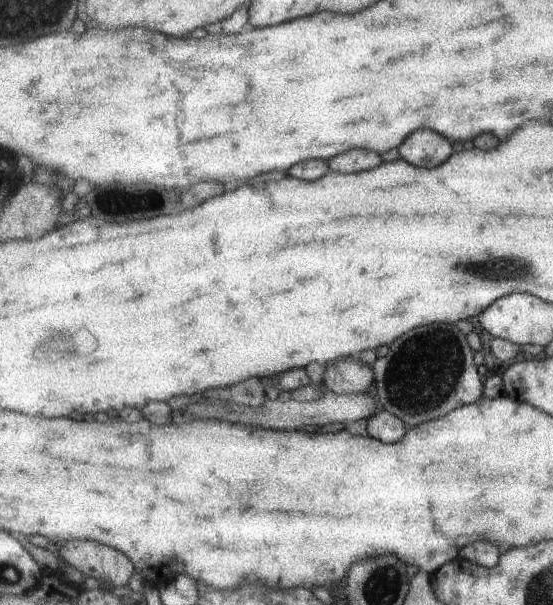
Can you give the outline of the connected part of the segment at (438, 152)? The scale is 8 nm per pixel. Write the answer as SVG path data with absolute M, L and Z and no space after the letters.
M435 130L413 132L399 150L409 164L417 164L425 168L433 168L447 162L449 156L455 152L451 140L437 134Z

